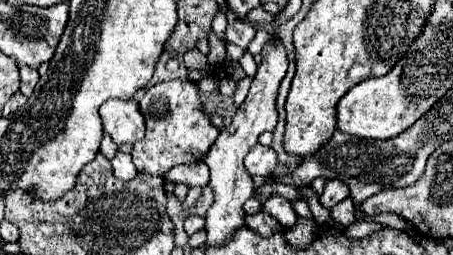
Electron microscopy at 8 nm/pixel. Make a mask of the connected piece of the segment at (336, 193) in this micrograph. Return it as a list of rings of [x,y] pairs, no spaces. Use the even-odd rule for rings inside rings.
[[[329,179],[327,185],[325,185],[325,191],[321,193],[321,199],[319,201],[321,201],[323,207],[331,209],[333,205],[337,205],[343,199],[347,199],[349,195],[351,195],[349,185],[345,185],[343,181],[337,181],[337,179]]]

